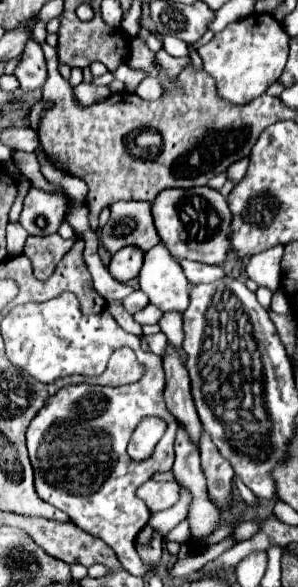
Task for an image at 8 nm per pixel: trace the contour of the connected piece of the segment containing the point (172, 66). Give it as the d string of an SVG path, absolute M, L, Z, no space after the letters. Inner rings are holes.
M159 50L159 52L155 54L155 58L157 58L157 60L161 60L161 62L167 66L169 74L173 74L173 76L181 72L181 66L185 66L185 62L187 62L187 60L191 60L189 56L185 56L185 58L173 58L173 56L169 56L165 50Z

